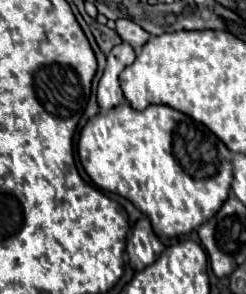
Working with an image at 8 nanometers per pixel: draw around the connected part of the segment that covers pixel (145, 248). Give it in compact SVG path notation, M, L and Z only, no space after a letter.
M142 216L133 227L132 234L127 240L126 251L130 264L135 271L141 271L152 264L160 252L164 252L164 244L152 232L150 220Z

